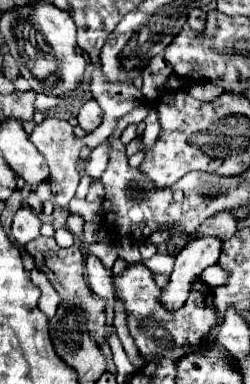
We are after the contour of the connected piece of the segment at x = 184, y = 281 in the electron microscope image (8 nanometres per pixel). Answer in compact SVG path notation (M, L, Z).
M201 236L185 244L175 256L175 268L169 276L169 286L161 294L161 302L169 310L181 308L187 300L189 284L201 276L201 272L219 260L223 242L213 236Z

